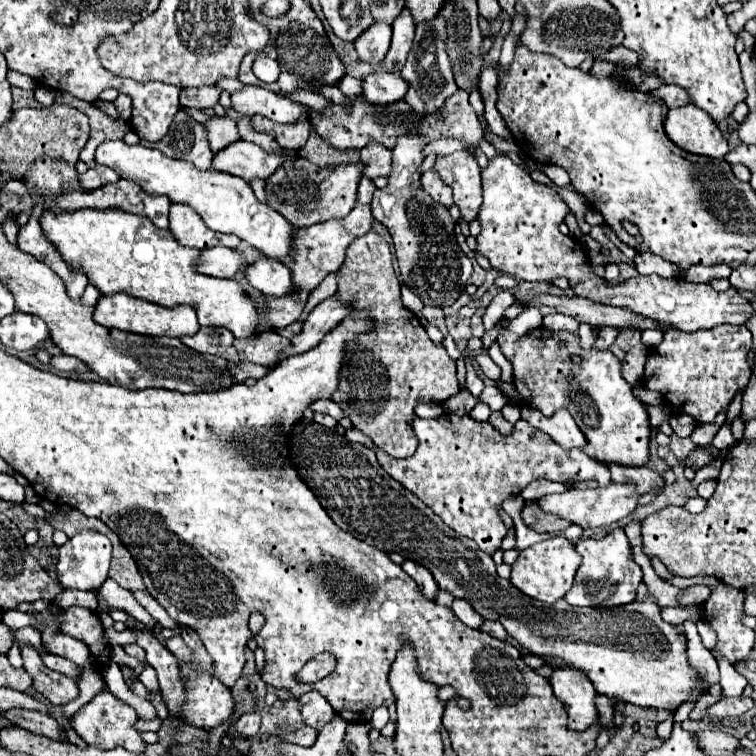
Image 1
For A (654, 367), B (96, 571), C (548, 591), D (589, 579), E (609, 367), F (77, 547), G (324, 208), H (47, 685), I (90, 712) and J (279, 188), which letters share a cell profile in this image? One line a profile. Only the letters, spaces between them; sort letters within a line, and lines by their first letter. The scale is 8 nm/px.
A
B F
C
D
E
G J
H
I

